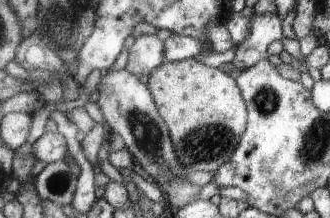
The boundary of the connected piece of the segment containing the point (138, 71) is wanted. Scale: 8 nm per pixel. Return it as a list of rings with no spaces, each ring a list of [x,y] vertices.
[[[139,35],[128,50],[128,61],[125,70],[137,78],[161,66],[165,61],[164,42],[157,35]]]

